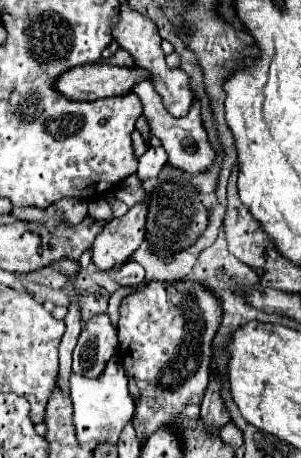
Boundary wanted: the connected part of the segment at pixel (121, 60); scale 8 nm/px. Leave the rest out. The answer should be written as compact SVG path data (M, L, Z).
M119 48L117 53L110 57L109 59L100 59L100 62L102 63L109 63L116 66L121 67L133 67L134 66L134 60L132 59L131 55L124 49Z

